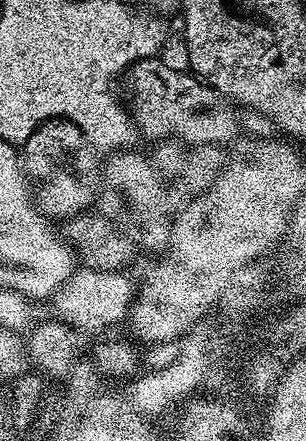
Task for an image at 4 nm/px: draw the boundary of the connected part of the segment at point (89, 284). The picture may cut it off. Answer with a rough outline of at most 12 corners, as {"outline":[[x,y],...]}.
{"outline":[[74,269],[51,296],[56,321],[97,334],[126,321],[135,282]]}

